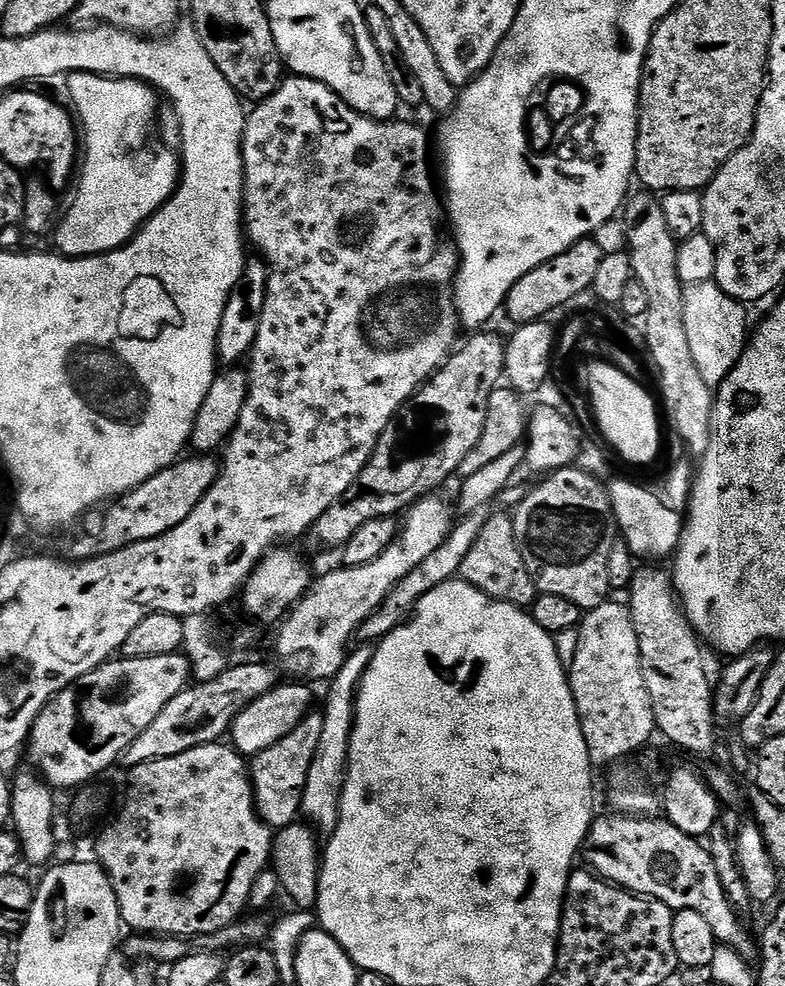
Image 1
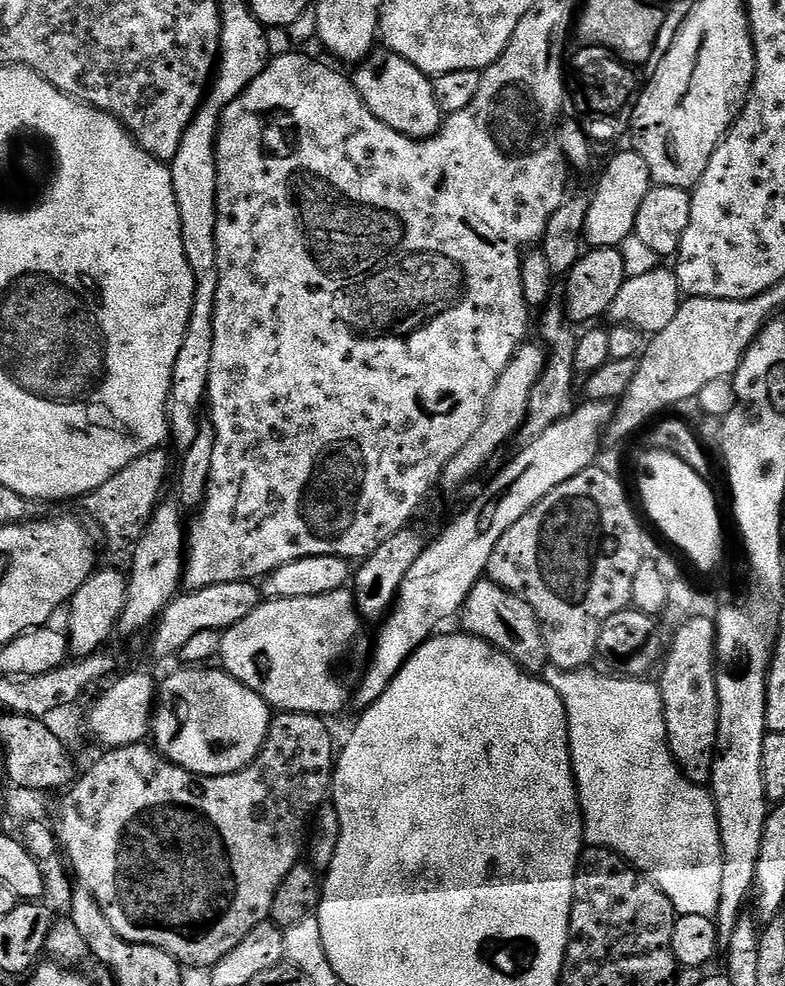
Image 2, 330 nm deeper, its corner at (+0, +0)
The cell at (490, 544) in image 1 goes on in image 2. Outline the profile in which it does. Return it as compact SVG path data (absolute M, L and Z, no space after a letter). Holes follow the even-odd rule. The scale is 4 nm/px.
M481 578L470 590L466 602L460 607L458 621L465 633L477 636L492 648L504 652L519 668L533 674L543 673L549 667L546 642L532 607L521 596L515 596L510 590L498 586L492 580Z

